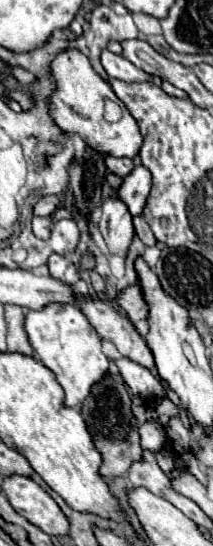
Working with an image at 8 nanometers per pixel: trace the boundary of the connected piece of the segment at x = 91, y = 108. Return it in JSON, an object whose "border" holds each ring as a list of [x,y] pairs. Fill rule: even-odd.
{"border":[[[65,50],[65,54],[59,54],[55,58],[51,66],[51,74],[57,82],[57,92],[53,94],[53,100],[51,100],[51,114],[57,126],[61,126],[61,130],[65,130],[67,134],[79,134],[81,138],[87,140],[89,146],[109,156],[133,158],[139,154],[143,138],[141,138],[135,118],[129,114],[129,110],[125,110],[125,104],[113,94],[111,86],[99,74],[95,74],[95,70],[91,68],[89,60],[83,54],[77,54],[77,50]],[[105,98],[121,106],[123,116],[119,124],[109,124],[105,120],[103,116]]]}

